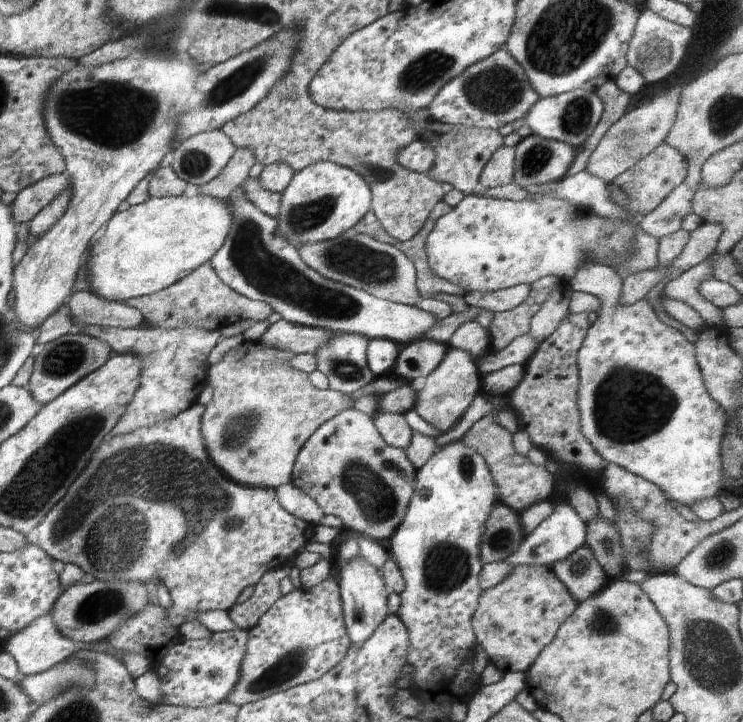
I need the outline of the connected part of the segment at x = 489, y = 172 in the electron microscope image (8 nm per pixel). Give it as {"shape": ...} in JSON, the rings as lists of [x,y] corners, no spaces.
{"shape":[[[502,145],[485,162],[479,176],[479,188],[491,189],[510,184],[513,181],[515,147]]]}

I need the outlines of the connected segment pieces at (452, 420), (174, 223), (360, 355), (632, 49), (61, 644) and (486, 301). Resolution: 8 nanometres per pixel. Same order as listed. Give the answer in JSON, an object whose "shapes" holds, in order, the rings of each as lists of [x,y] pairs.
{"shapes":[[[[455,347],[444,355],[442,362],[426,377],[424,387],[417,392],[414,409],[420,418],[440,432],[449,431],[466,412],[471,398],[482,392],[482,377],[471,352]]],[[[183,194],[177,197],[150,197],[146,202],[137,205],[130,205],[127,210],[122,212],[116,211],[112,215],[112,218],[110,218],[110,220],[105,224],[102,232],[92,241],[90,252],[85,258],[87,259],[86,270],[88,270],[88,276],[91,280],[90,292],[98,295],[99,297],[107,298],[109,301],[120,301],[121,303],[124,303],[132,297],[141,297],[165,289],[171,284],[182,280],[185,276],[188,276],[188,274],[193,270],[196,270],[199,266],[208,262],[214,254],[217,254],[228,236],[232,221],[233,210],[231,209],[228,201],[223,201],[203,194],[196,194],[192,197],[187,197]]],[[[360,333],[335,334],[335,337],[324,348],[314,354],[317,358],[317,370],[328,377],[330,389],[349,395],[375,379],[369,362],[366,360],[366,347],[369,340]]],[[[643,7],[629,42],[627,64],[635,68],[647,84],[656,84],[678,68],[690,38],[692,38],[692,31],[688,27],[667,21]]],[[[51,612],[42,615],[20,632],[11,635],[10,638],[3,642],[3,645],[4,650],[14,657],[20,677],[45,673],[49,668],[74,658],[78,651],[93,650],[111,654],[111,648],[104,640],[94,640],[94,642],[86,644],[86,642],[74,642],[67,639],[59,632],[57,626],[54,626]]],[[[526,283],[514,285],[507,289],[498,289],[492,292],[466,293],[462,296],[464,304],[477,306],[481,309],[490,310],[492,313],[498,311],[509,311],[523,303],[528,297],[531,285]]]]}

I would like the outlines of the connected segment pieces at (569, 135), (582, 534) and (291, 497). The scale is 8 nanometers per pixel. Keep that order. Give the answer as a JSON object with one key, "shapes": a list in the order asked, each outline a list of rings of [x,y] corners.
{"shapes":[[[[574,89],[551,97],[540,97],[525,116],[525,123],[535,135],[565,142],[575,149],[585,144],[603,113],[602,99],[586,89]]],[[[561,501],[555,506],[554,512],[542,521],[530,534],[524,535],[518,550],[505,561],[512,566],[543,566],[554,570],[557,563],[561,563],[576,549],[587,544],[586,523],[567,501]]],[[[291,482],[280,485],[275,491],[280,504],[286,512],[313,526],[321,524],[322,517],[325,514],[320,505],[310,498],[310,495],[302,492],[302,490],[294,486]]]]}

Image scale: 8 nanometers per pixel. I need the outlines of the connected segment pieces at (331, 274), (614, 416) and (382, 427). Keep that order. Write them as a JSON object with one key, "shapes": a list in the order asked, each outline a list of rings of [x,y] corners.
{"shapes":[[[[342,233],[339,237],[300,245],[297,252],[312,270],[331,281],[362,289],[372,296],[411,307],[419,304],[421,296],[417,289],[415,266],[395,246],[374,240],[364,233],[350,236]]],[[[588,257],[585,261],[581,262],[581,265],[575,270],[575,275],[568,282],[573,291],[587,292],[597,296],[601,300],[601,307],[596,312],[598,318],[590,325],[588,334],[577,352],[579,368],[578,406],[581,416],[582,434],[586,437],[586,440],[590,442],[594,450],[606,463],[621,466],[628,470],[628,472],[654,483],[662,490],[669,501],[680,502],[680,504],[688,506],[688,508],[693,510],[692,506],[696,502],[706,500],[706,498],[714,498],[714,496],[718,497],[724,490],[721,444],[725,435],[725,428],[727,427],[727,414],[705,389],[701,368],[696,358],[695,346],[686,339],[680,330],[658,319],[652,305],[646,299],[636,301],[631,305],[622,305],[619,302],[619,298],[623,289],[623,278],[620,278],[612,266]]],[[[378,410],[373,418],[382,440],[397,449],[405,449],[410,444],[414,432],[404,417],[405,415],[400,413]]]]}

